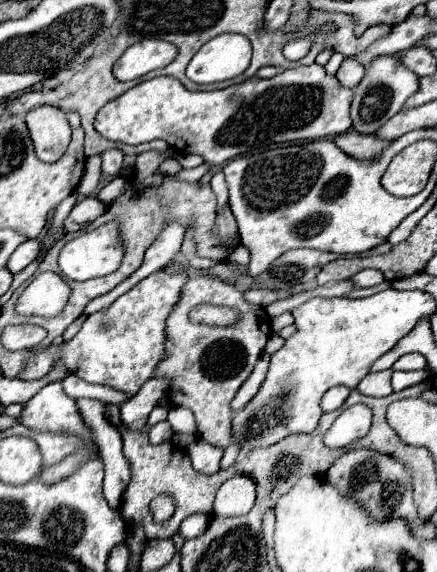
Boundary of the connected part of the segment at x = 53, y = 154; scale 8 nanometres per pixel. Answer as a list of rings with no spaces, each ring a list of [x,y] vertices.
[[[39,106],[27,114],[27,126],[35,144],[35,154],[43,162],[57,162],[71,140],[71,128],[63,110]]]

